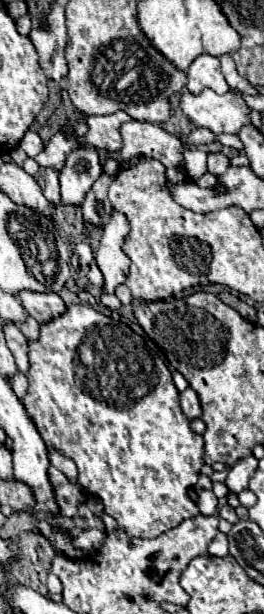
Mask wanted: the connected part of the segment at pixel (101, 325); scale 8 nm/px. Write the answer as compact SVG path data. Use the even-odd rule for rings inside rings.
M78 304L78 306L72 306L72 310L66 310L64 314L40 324L40 338L38 340L30 340L28 342L28 358L30 358L30 370L28 370L28 392L26 396L22 398L22 404L28 412L28 416L34 420L40 436L44 438L46 442L46 448L48 450L58 450L60 454L64 454L66 458L74 460L74 464L78 466L78 484L92 496L100 498L100 502L104 504L104 512L110 514L118 524L120 528L134 536L134 538L156 538L158 534L164 534L166 530L172 530L174 526L182 524L186 518L194 518L198 516L198 506L190 500L188 496L188 490L198 482L198 476L200 476L200 468L204 466L204 460L202 460L202 446L204 446L204 440L200 434L194 434L190 430L190 420L182 414L180 410L180 402L178 402L178 390L172 382L172 374L168 370L168 366L164 364L164 360L156 360L146 352L146 346L144 346L144 340L142 336L134 334L134 330L122 322L114 322L112 318L96 312L94 308L90 306L84 306L84 304ZM88 334L88 366L86 366L86 360L80 360L80 366L76 366L76 360L78 358L78 348L80 344L84 342Z

